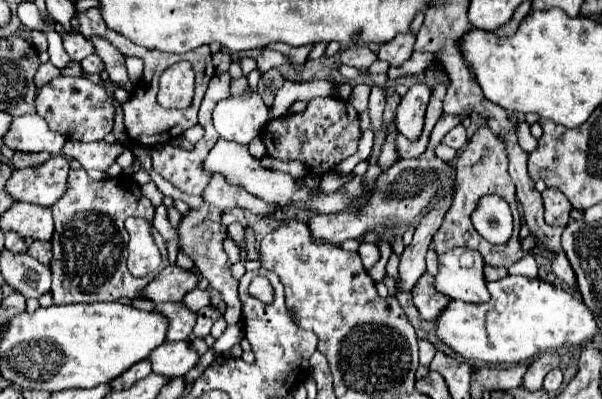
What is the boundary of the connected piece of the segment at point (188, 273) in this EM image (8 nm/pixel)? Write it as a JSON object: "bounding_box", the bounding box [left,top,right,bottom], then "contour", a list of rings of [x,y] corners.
{"bounding_box":[144,264,198,304],"contour":[[[170,264],[156,276],[144,290],[144,298],[154,300],[156,304],[162,302],[180,302],[190,290],[198,286],[198,274],[194,270],[184,270],[178,264]]]}

